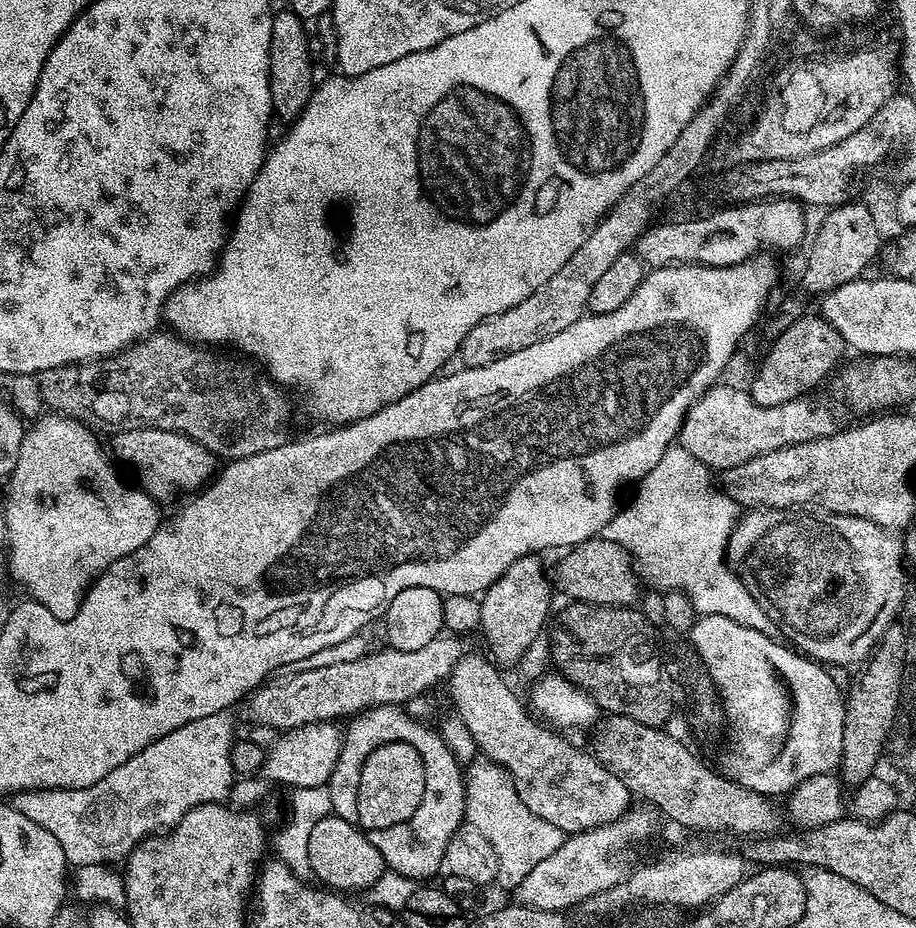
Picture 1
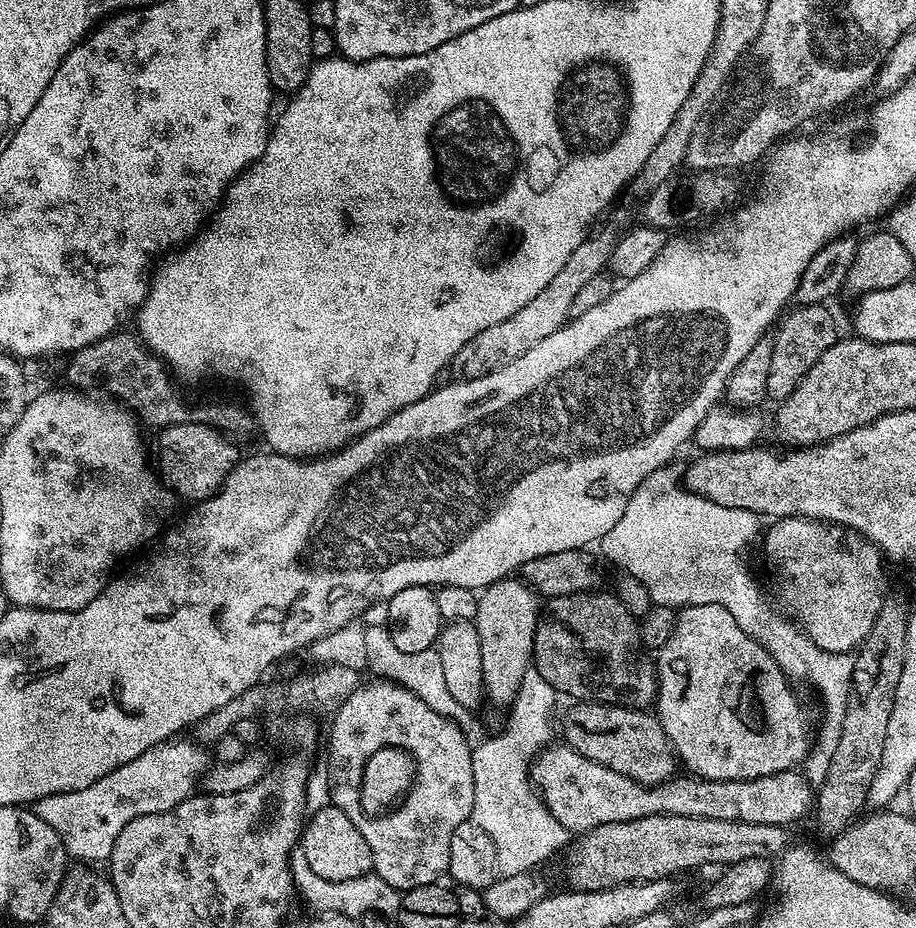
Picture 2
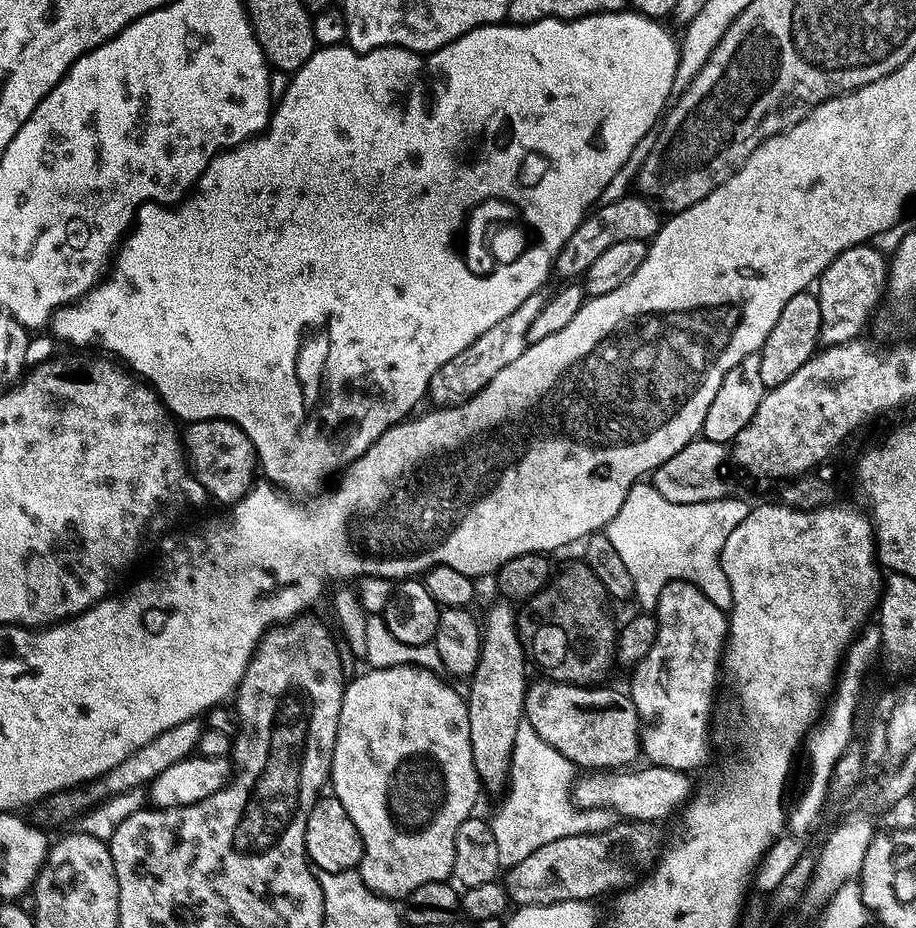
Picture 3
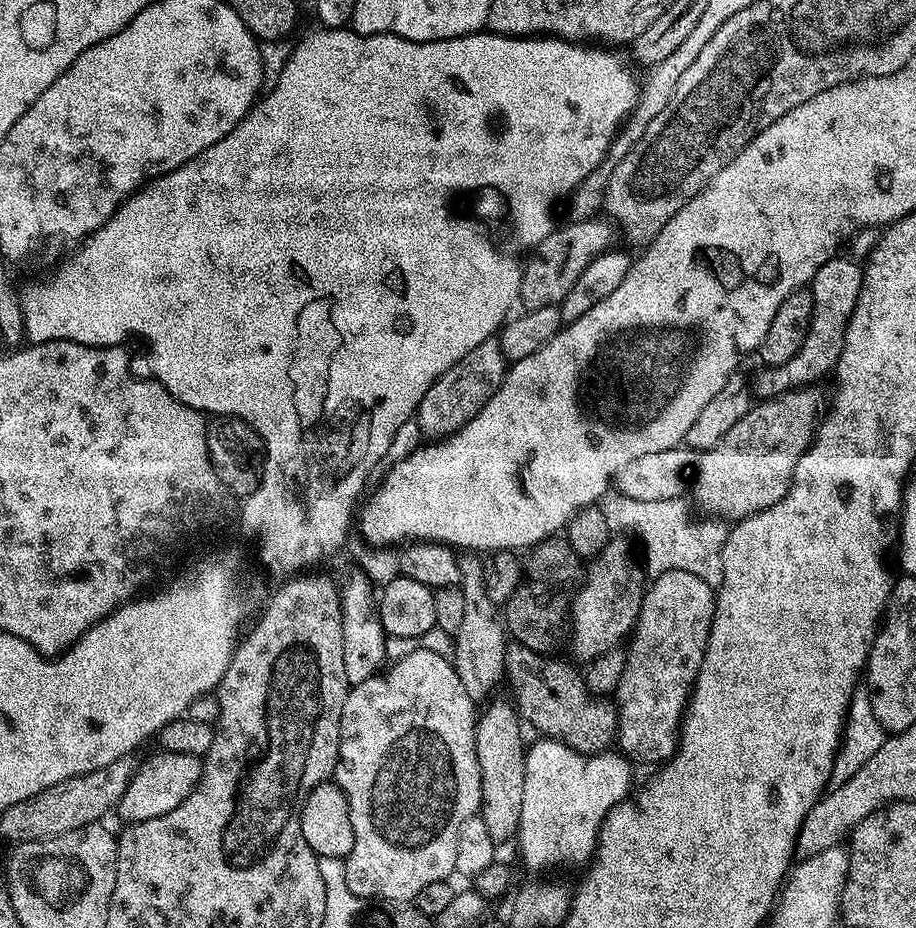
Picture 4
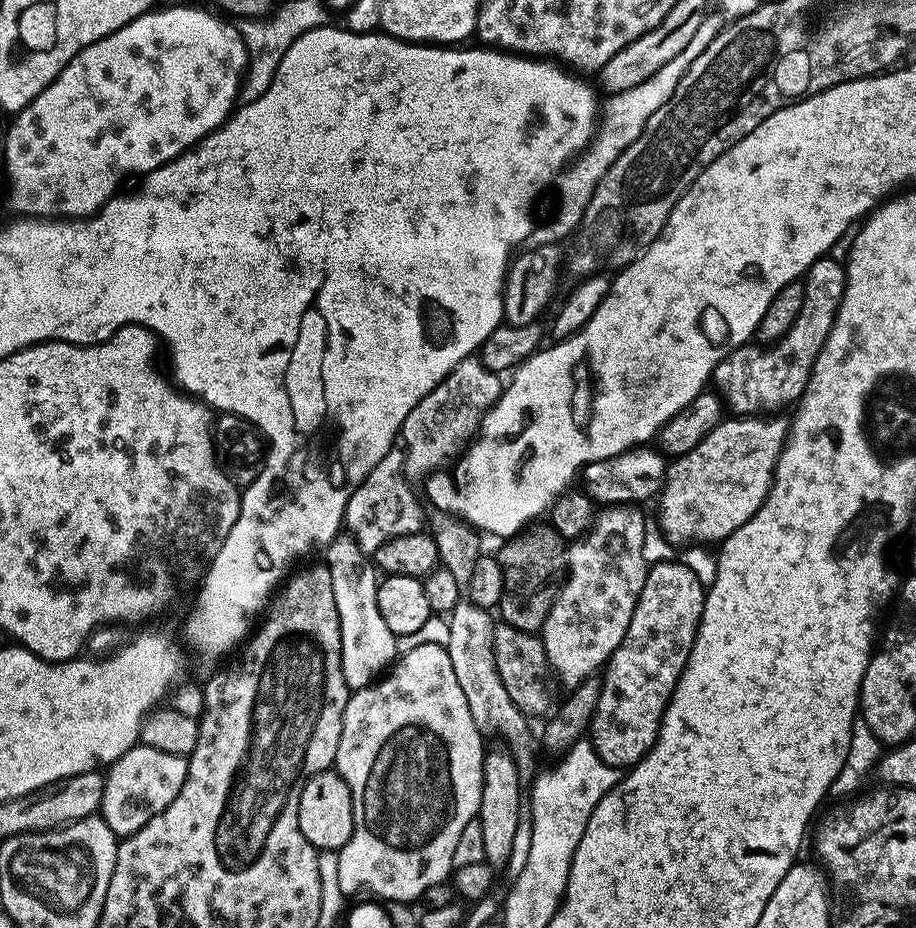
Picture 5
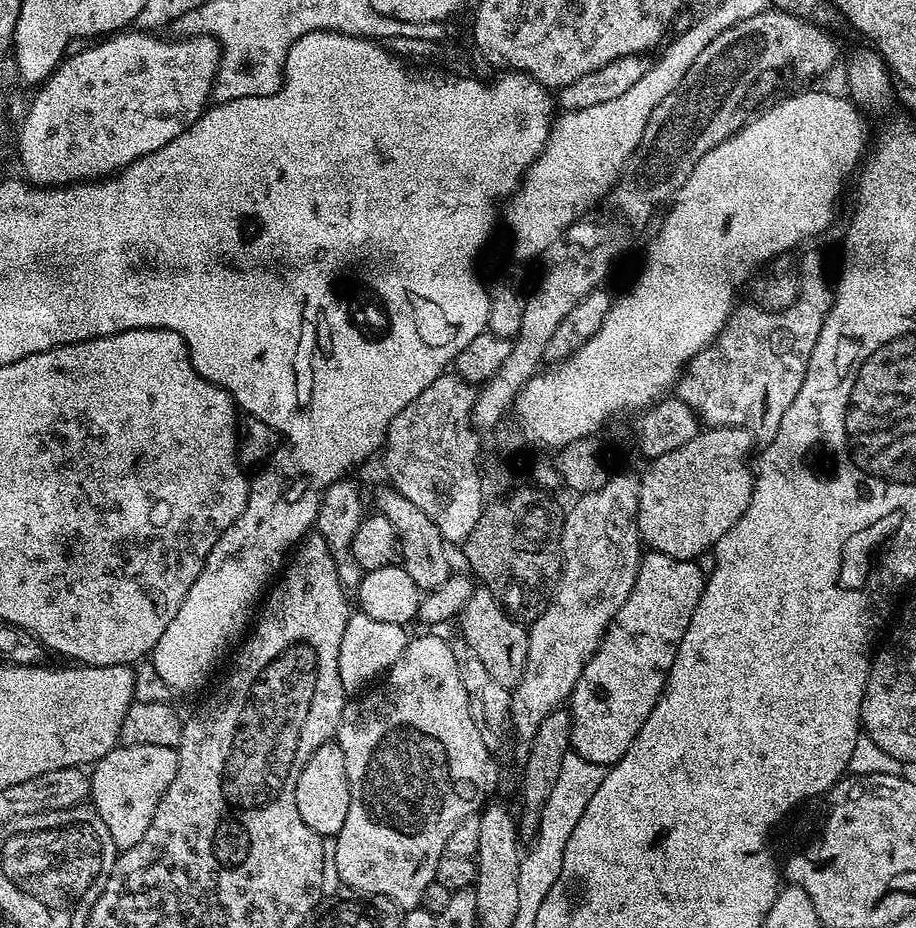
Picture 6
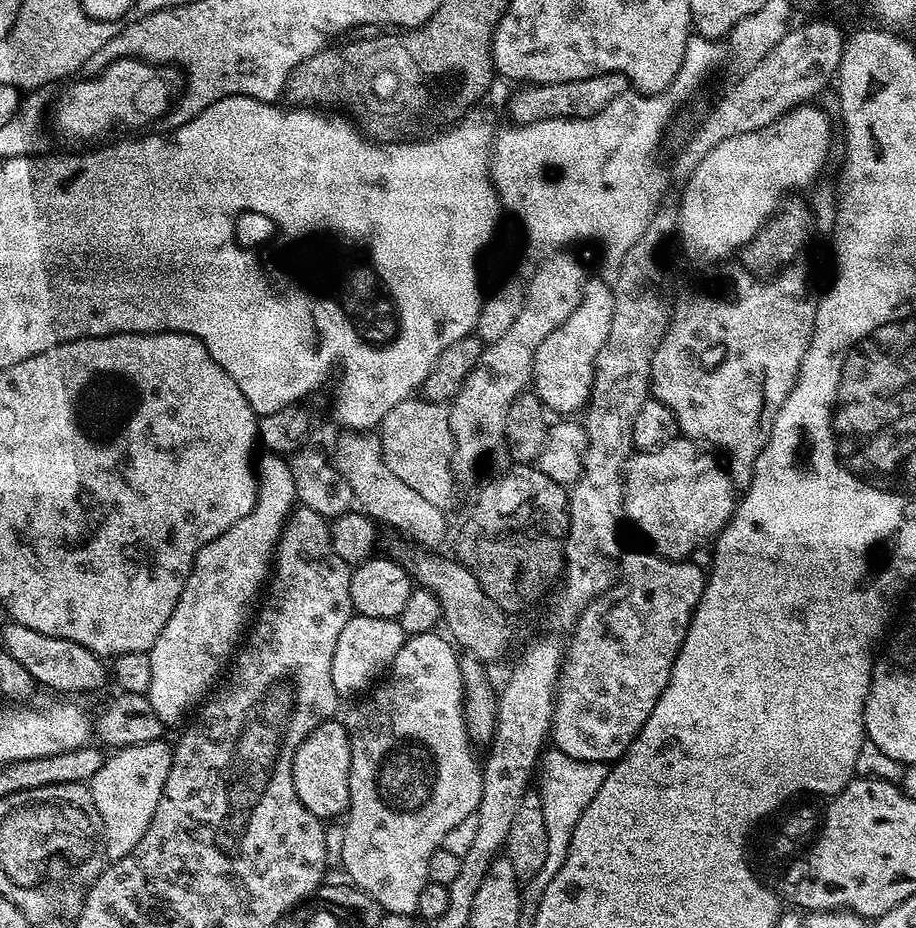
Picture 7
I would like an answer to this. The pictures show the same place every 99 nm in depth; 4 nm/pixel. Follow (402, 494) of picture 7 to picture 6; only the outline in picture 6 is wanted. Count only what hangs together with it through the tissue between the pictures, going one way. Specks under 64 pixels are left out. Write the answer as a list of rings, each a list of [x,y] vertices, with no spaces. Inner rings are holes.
[[[395,490],[384,492],[380,496],[378,512],[392,523],[400,535],[399,553],[402,555],[402,567],[406,574],[410,574],[410,578],[414,578],[421,593],[432,592],[435,588],[442,587],[454,575],[452,560],[448,557],[450,548],[444,536],[433,520],[418,506],[414,506],[414,502],[410,502],[410,498]]]

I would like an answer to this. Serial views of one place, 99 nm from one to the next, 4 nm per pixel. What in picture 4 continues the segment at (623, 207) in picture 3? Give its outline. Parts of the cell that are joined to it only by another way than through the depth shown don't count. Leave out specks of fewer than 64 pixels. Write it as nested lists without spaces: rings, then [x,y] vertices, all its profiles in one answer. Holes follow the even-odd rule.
[[[593,218],[590,220],[574,220],[565,223],[565,228],[557,227],[541,244],[534,249],[533,258],[529,264],[523,265],[524,274],[520,283],[519,303],[525,304],[527,311],[539,310],[543,307],[554,307],[561,304],[570,294],[574,282],[578,282],[578,274],[586,270],[594,258],[598,258],[603,252],[609,251],[612,244],[618,240],[618,228],[611,219]]]

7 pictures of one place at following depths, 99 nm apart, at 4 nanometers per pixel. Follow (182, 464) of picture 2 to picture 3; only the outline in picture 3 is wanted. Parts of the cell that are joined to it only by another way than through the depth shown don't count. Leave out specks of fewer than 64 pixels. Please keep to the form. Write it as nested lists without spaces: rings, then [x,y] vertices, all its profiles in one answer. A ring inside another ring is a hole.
[[[194,420],[182,432],[182,447],[186,453],[187,463],[196,481],[204,488],[209,497],[213,496],[220,504],[231,506],[252,489],[258,480],[258,457],[256,447],[250,442],[248,435],[234,422],[229,420]]]

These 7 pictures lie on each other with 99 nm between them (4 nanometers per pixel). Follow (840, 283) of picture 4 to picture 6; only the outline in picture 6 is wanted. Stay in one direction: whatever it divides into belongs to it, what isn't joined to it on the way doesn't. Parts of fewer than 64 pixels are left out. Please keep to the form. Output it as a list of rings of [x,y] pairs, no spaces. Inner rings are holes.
[[[806,253],[804,261],[801,259],[798,267],[800,269],[800,293],[794,302],[794,306],[790,306],[784,312],[768,312],[752,302],[742,305],[741,308],[739,305],[733,311],[732,317],[728,320],[728,325],[721,330],[715,342],[701,350],[689,364],[685,364],[684,372],[676,382],[674,396],[675,399],[684,400],[688,403],[705,425],[713,428],[747,428],[752,433],[755,443],[760,446],[770,443],[774,434],[778,434],[778,426],[782,426],[782,414],[786,414],[786,410],[790,410],[790,402],[794,402],[794,398],[798,398],[798,390],[802,390],[802,378],[806,378],[806,366],[810,362],[810,354],[814,354],[814,342],[818,342],[818,334],[822,334],[822,326],[826,322],[826,314],[830,314],[830,306],[834,295],[833,285],[830,280],[828,284],[827,278],[824,277],[824,260],[818,253]]]

